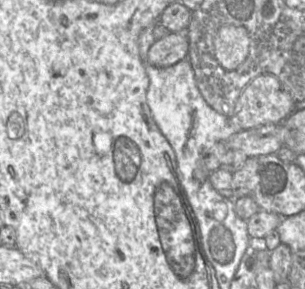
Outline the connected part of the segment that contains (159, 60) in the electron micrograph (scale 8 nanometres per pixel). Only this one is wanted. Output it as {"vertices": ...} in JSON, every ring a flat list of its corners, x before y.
{"vertices":[[171,32,156,40,149,48,147,62,158,68,168,68,188,56,188,39,185,33]]}

